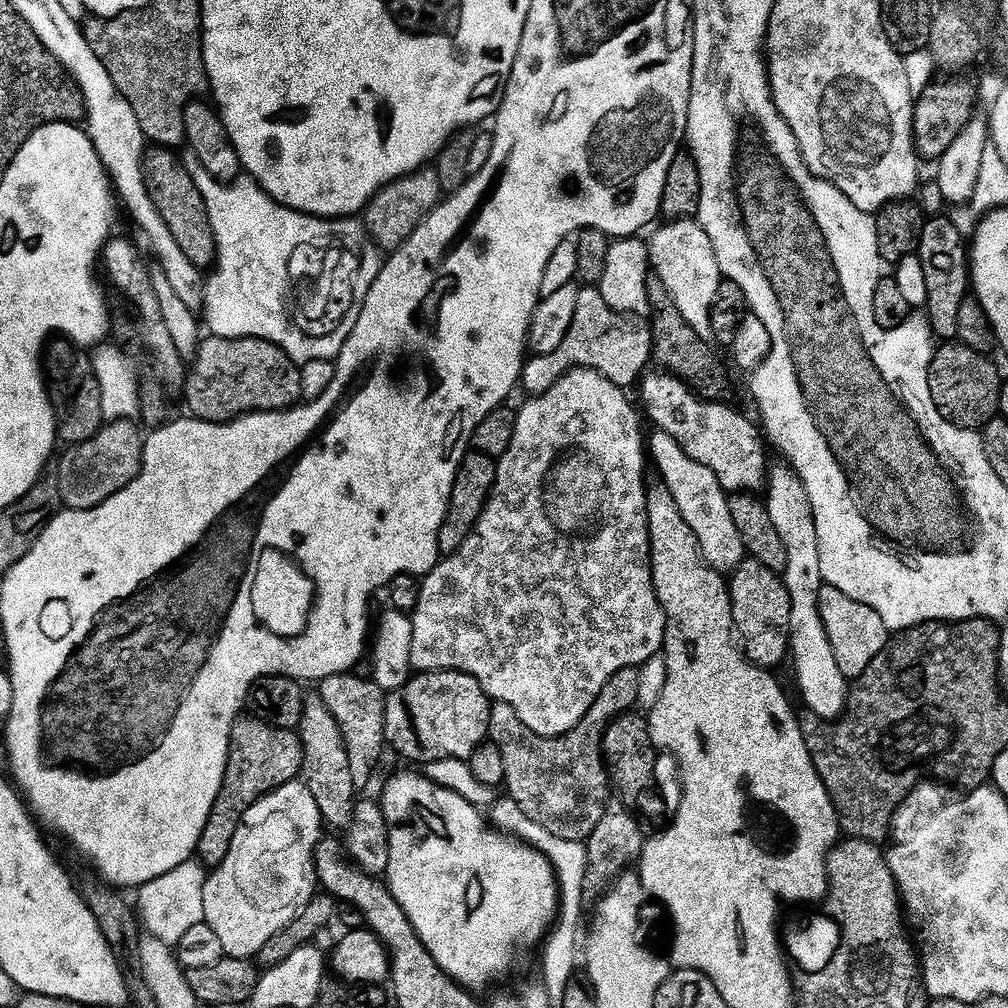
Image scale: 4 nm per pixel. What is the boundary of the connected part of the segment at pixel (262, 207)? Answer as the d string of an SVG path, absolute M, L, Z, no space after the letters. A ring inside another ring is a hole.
M185 155L183 162L188 168L188 173L194 178L194 186L198 186L202 194L202 202L206 202L210 230L216 239L214 267L207 273L209 276L206 276L202 284L202 320L206 328L208 323L207 331L213 336L257 336L263 340L269 340L277 344L291 360L295 360L297 365L311 360L332 360L332 350L328 350L326 344L330 344L330 338L334 338L332 346L339 352L342 350L342 342L346 342L354 322L358 322L358 310L362 310L362 298L366 298L366 290L370 290L370 282L356 286L358 290L356 290L354 308L352 308L354 300L338 298L330 290L318 290L318 294L314 294L314 290L298 290L294 306L292 306L290 276L288 276L290 250L300 242L326 244L332 238L342 238L338 240L338 246L354 254L356 258L362 258L362 250L369 248L374 241L369 234L360 234L362 230L358 230L358 226L361 221L356 218L325 218L295 212L293 208L287 208L285 204L280 204L274 198L267 196L256 185L256 181L247 174L241 174L235 180L225 182L215 180L194 155ZM316 338L322 340L322 348L314 342Z

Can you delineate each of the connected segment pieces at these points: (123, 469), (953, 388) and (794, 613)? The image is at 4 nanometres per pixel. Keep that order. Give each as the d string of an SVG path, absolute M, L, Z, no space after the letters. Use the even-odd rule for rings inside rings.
M131 419L109 420L86 442L65 447L60 460L60 498L70 508L93 508L122 490L138 474L144 449L142 432Z
M945 341L932 353L927 372L927 385L934 399L936 412L960 429L983 429L999 413L998 399L1001 389L998 370L987 355L970 350L959 341Z
M779 462L767 469L766 487L762 492L764 509L770 514L782 546L786 546L786 566L782 579L790 594L790 661L796 671L796 684L800 687L800 696L811 715L832 722L844 711L844 702L848 698L849 681L838 670L830 638L822 626L818 610L818 590L822 583L818 566L818 530L814 530L814 510L806 494L806 486L798 474L787 463Z

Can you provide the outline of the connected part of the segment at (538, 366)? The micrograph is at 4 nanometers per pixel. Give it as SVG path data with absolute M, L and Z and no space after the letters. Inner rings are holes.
M595 285L577 289L577 301L570 327L564 339L550 354L533 355L521 369L519 383L529 395L540 395L569 369L590 368L602 374L619 388L635 385L652 360L652 330L643 319L616 312L606 304Z

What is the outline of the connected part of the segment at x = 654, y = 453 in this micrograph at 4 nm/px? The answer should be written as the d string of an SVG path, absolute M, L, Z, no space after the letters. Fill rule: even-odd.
M659 430L652 432L646 440L646 452L656 463L660 471L659 479L670 490L670 498L678 506L678 514L686 518L686 526L696 539L696 547L700 549L700 556L712 568L721 574L731 573L732 569L740 565L745 559L744 543L734 527L734 518L730 518L730 506L724 487L718 482L718 478L706 466L690 458L686 451L670 436Z

